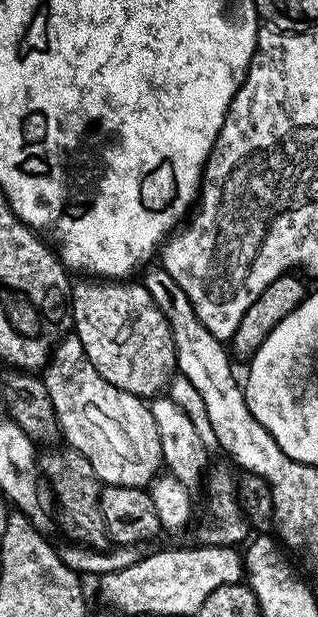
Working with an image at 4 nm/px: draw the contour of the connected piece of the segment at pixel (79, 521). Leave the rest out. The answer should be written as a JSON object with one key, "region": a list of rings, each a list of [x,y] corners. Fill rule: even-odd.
{"region":[[[69,445],[59,446],[57,449],[50,449],[46,456],[40,459],[41,474],[45,482],[50,482],[52,490],[58,494],[58,503],[62,506],[62,515],[78,530],[78,535],[83,544],[95,549],[102,549],[107,546],[108,536],[106,533],[106,522],[102,519],[102,489],[103,482],[96,477],[88,457],[84,453],[75,451]]]}

